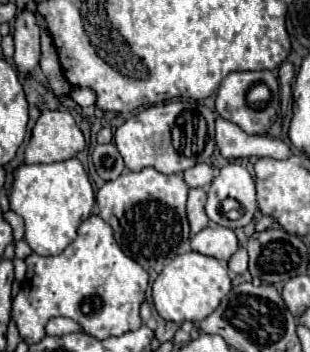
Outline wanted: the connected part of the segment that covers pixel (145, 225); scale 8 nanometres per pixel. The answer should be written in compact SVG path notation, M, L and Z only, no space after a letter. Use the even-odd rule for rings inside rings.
M154 167L142 171L124 171L118 179L106 181L96 191L98 215L114 229L120 249L140 263L144 269L164 263L168 257L188 251L188 219L186 219L188 185L182 175L164 175Z

